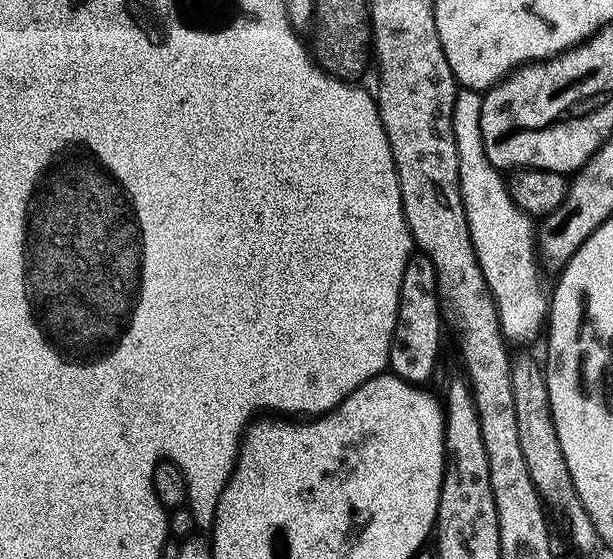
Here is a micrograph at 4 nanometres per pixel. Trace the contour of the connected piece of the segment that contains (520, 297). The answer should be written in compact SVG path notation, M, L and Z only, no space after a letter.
M460 87L455 94L455 101L453 102L453 138L457 142L457 170L459 171L459 189L461 190L461 198L465 206L465 218L469 222L469 234L473 242L473 250L477 254L477 262L481 266L481 274L485 274L485 282L491 291L493 302L497 306L497 314L499 315L499 325L503 331L504 337L512 345L523 346L526 340L531 340L535 335L542 333L545 328L545 321L549 316L549 296L545 291L543 293L543 280L539 277L541 273L541 261L537 255L537 228L533 223L532 217L526 216L522 210L513 202L513 198L507 189L507 182L504 173L493 166L493 162L489 162L489 158L485 154L485 142L481 142L481 102L482 95L474 88Z

